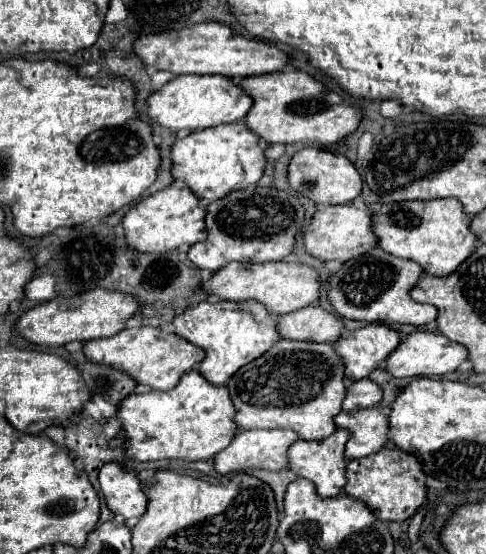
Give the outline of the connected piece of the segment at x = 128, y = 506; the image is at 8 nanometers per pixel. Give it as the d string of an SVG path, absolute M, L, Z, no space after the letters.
M105 463L99 471L99 485L107 509L121 517L141 517L147 507L147 497L141 491L137 473L121 469L117 463Z

